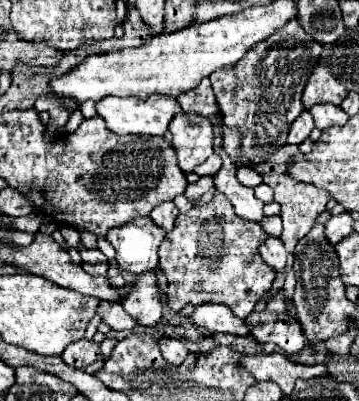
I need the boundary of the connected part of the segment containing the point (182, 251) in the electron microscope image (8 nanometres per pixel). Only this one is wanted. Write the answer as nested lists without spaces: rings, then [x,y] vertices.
[[[220,192],[214,194],[212,202],[180,214],[174,230],[166,234],[158,248],[160,270],[168,280],[168,308],[180,314],[186,304],[200,306],[216,302],[226,304],[234,316],[248,318],[276,278],[274,270],[260,258],[258,248],[262,240],[266,240],[262,226],[236,216],[230,200]]]

